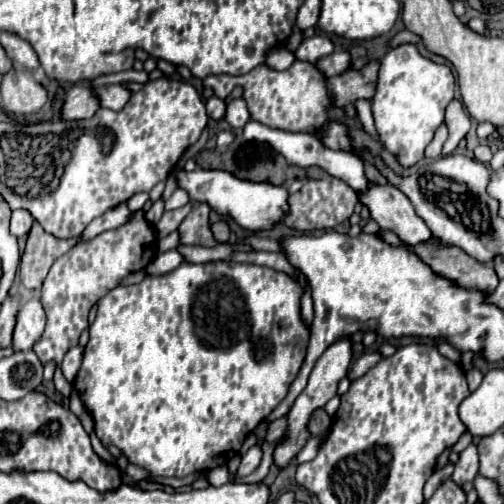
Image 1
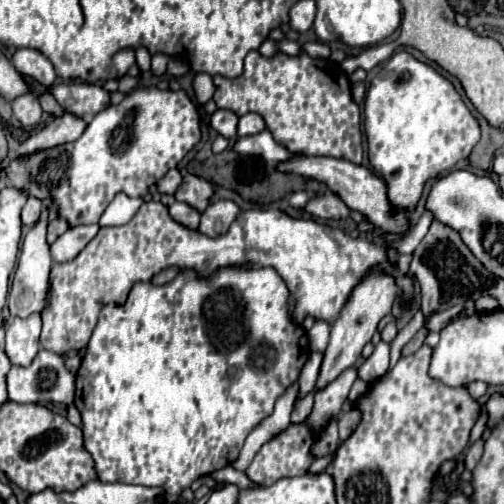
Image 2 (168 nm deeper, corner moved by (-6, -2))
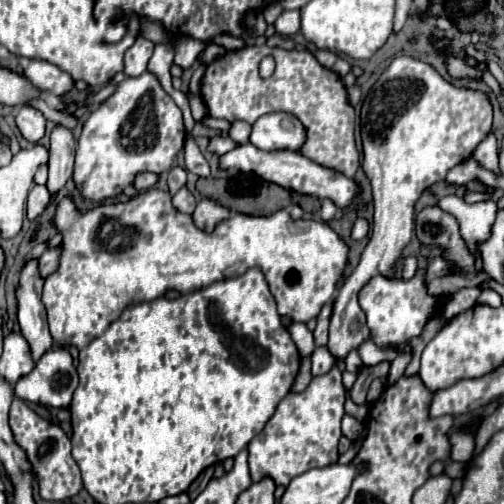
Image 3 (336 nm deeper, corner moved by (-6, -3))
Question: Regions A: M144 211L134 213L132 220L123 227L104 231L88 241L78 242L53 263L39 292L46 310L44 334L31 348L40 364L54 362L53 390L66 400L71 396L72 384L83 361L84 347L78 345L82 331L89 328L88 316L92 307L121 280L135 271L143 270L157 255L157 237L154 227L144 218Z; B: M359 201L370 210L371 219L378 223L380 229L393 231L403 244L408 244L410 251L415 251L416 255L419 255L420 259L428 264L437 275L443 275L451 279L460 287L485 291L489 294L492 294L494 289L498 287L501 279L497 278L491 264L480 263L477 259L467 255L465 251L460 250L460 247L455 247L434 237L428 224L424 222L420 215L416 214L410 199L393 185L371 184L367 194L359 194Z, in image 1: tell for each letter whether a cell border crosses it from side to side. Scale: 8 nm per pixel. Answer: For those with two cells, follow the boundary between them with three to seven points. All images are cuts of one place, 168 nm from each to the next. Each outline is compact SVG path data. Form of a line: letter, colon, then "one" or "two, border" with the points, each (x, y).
A: two, border (77, 345), (75, 344), (61, 361), (61, 373), (71, 384)
B: two, border (434, 237), (418, 245), (409, 246)

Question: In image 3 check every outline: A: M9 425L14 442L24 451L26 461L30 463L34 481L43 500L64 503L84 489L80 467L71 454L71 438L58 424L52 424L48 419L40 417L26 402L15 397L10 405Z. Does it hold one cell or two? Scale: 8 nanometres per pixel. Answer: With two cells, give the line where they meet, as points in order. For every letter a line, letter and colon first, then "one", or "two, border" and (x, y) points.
A: one

